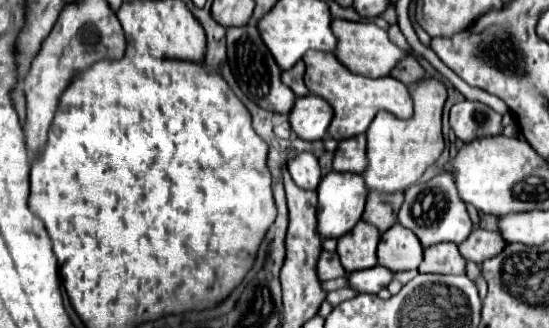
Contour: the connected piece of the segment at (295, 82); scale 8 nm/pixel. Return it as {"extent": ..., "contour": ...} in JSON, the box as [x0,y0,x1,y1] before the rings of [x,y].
{"extent":[282,62,308,96],"contour":[[[298,62],[292,70],[286,70],[282,72],[282,82],[296,94],[296,96],[306,96],[308,94],[308,88],[304,84],[304,62]]]}

